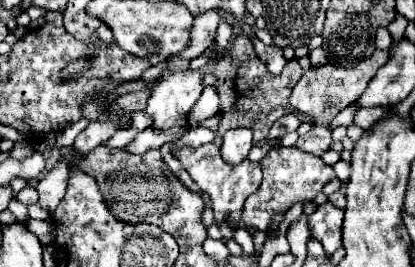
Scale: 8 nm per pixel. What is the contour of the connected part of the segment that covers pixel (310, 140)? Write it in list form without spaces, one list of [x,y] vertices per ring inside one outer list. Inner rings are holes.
[[[376,50],[368,60],[358,62],[354,68],[344,68],[344,66],[336,66],[336,64],[324,64],[324,66],[310,68],[310,70],[304,72],[304,76],[300,78],[300,82],[294,86],[294,90],[290,94],[290,104],[292,104],[294,109],[309,116],[313,122],[310,132],[298,138],[296,146],[300,150],[316,154],[316,156],[322,156],[326,150],[330,150],[330,144],[332,144],[330,122],[332,122],[332,118],[364,92],[364,88],[368,86],[368,80],[372,80],[376,70],[380,66],[384,66],[382,62],[386,64],[384,54],[382,54],[382,50]]]

